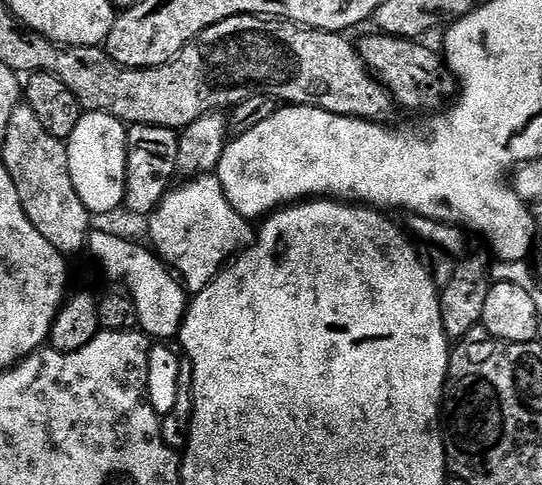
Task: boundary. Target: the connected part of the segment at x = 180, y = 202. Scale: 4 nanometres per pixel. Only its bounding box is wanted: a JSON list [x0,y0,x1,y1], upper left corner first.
[149,175,248,294]

